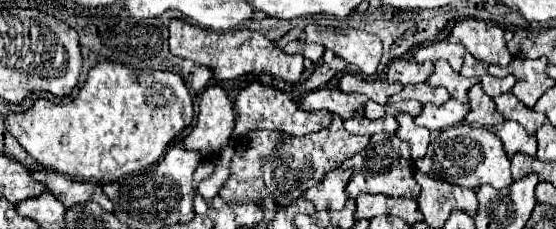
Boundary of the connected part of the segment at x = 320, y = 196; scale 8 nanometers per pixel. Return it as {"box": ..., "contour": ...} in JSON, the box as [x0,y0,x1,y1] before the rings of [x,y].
{"box":[303,168,353,210],"contour":[[[343,168],[329,170],[325,174],[325,178],[321,182],[317,182],[317,186],[309,188],[303,194],[303,198],[313,202],[317,210],[341,210],[347,200],[345,186],[347,186],[351,174],[353,174],[351,170],[343,170]]]}

